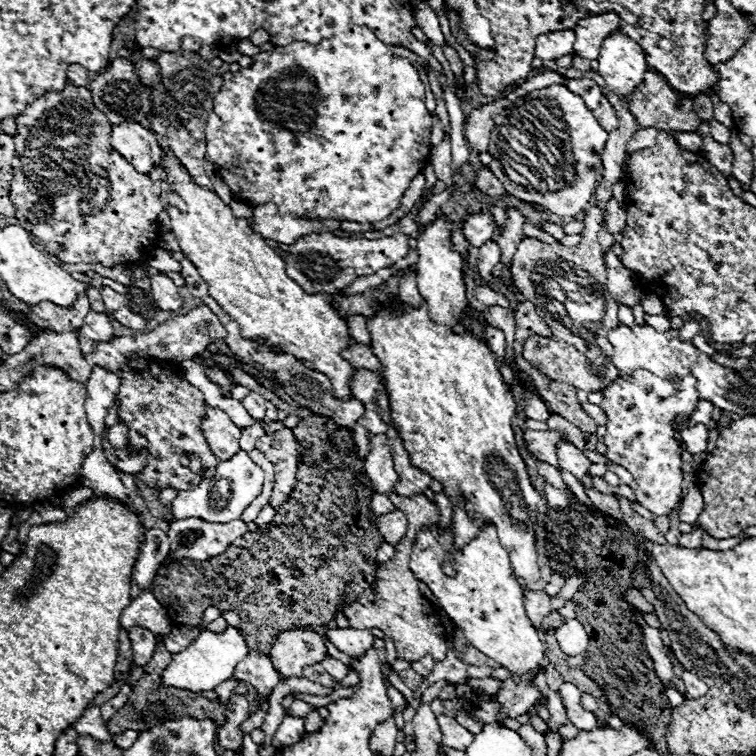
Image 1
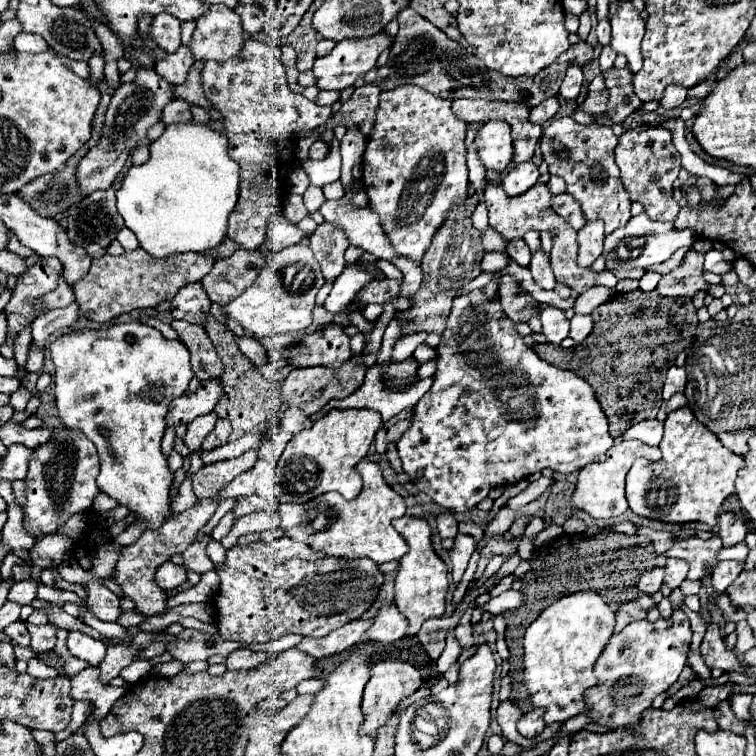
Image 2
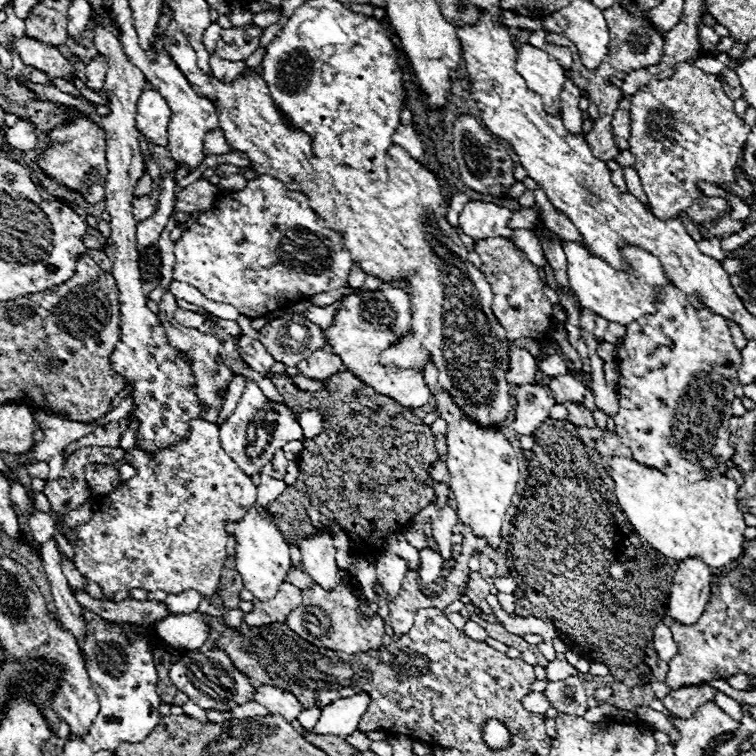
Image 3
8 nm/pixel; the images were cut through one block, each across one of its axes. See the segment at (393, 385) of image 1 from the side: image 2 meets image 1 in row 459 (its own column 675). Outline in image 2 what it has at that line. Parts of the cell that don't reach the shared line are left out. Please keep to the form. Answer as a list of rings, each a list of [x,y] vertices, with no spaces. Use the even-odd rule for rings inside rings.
[[[688,406],[668,414],[660,442],[662,460],[636,460],[626,476],[626,500],[634,514],[662,522],[704,522],[716,526],[722,502],[734,492],[742,456],[728,450],[716,434],[700,424]]]

